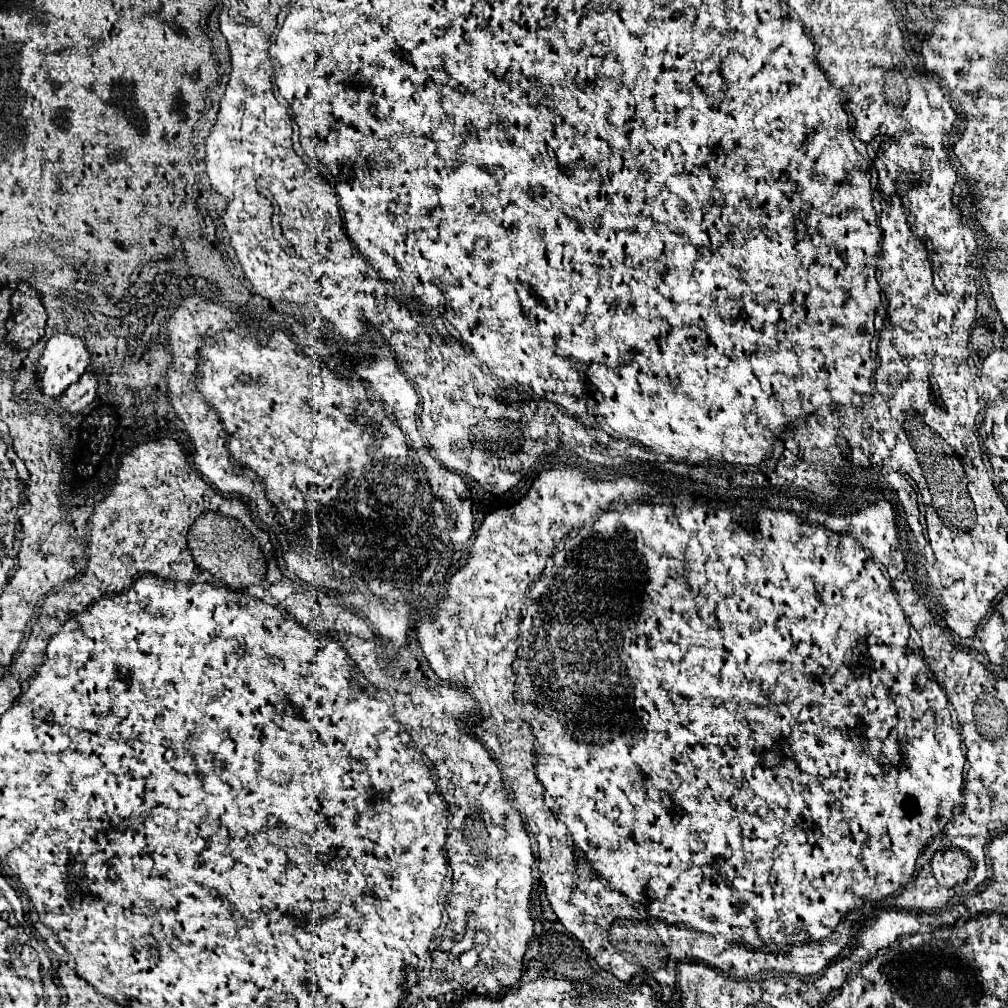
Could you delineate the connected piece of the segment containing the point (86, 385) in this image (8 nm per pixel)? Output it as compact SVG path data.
M83 375L77 383L73 383L61 397L59 403L67 413L79 413L83 407L87 407L97 395L97 379L93 375Z

